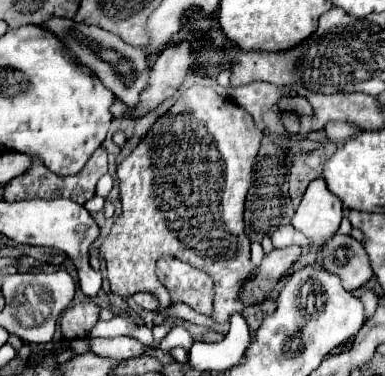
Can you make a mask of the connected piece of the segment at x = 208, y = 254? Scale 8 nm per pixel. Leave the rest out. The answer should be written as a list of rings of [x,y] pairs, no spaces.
[[[189,87],[177,103],[163,115],[149,135],[133,149],[133,153],[117,167],[121,181],[121,205],[123,213],[115,219],[111,233],[103,239],[101,255],[107,263],[111,291],[121,297],[135,295],[137,291],[155,293],[163,307],[169,307],[167,291],[155,277],[155,261],[167,253],[181,257],[207,271],[215,279],[215,309],[213,317],[219,323],[229,321],[233,313],[243,311],[247,305],[239,301],[245,281],[255,273],[255,265],[249,259],[249,239],[245,235],[245,195],[251,187],[253,161],[259,151],[263,133],[255,127],[253,117],[235,101],[217,95],[211,87]]]

